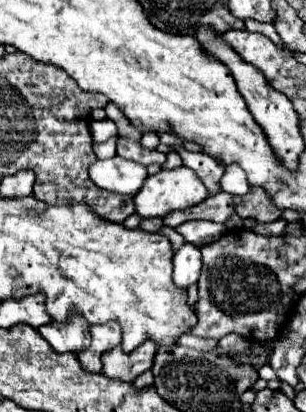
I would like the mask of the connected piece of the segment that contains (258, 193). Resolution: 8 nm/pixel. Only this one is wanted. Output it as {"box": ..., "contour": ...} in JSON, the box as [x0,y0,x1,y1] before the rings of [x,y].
{"box":[238,186,282,222],"contour":[[[254,186],[238,204],[238,214],[242,218],[254,218],[258,222],[272,222],[282,216],[282,210],[272,204],[272,196],[264,188]]]}

